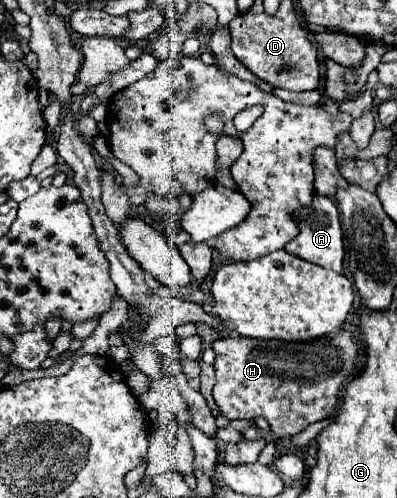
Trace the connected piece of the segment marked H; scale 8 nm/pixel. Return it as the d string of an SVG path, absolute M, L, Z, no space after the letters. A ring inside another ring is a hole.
M340 330L330 338L320 338L314 342L280 342L280 340L254 340L242 336L226 336L226 338L218 338L212 344L212 350L216 354L216 360L212 364L216 372L216 384L212 394L220 412L230 420L232 418L254 420L262 416L270 422L272 434L280 440L302 432L306 426L314 422L334 416L336 406L340 402L338 394L356 368L356 356L360 346L352 338L352 332Z

